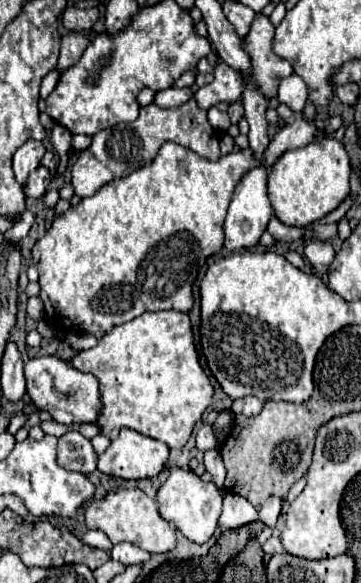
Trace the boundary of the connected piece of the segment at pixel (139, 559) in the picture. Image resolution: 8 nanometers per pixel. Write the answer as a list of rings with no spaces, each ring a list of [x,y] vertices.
[[[118,543],[112,551],[110,551],[112,559],[120,561],[122,565],[134,565],[134,563],[144,563],[150,555],[130,543]]]

